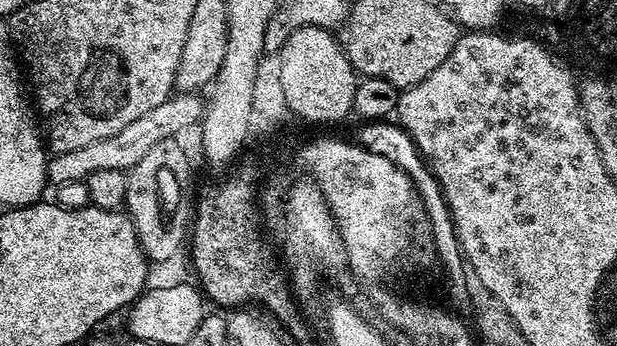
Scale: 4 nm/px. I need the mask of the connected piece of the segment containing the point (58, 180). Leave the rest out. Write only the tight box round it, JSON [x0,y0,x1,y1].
[46,93,204,185]

